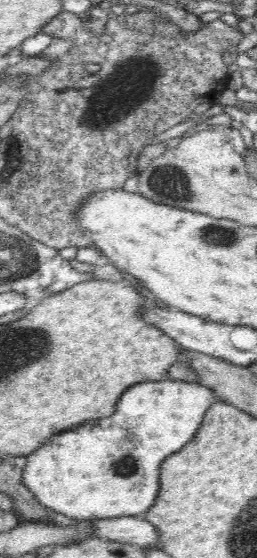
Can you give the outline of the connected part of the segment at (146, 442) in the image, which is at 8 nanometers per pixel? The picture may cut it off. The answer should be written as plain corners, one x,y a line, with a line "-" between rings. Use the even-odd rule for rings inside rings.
177,380
144,382
129,387
121,395
115,413
107,419
91,419
69,429
49,436
37,451
27,456
21,482
35,494
45,508
63,514
68,518
89,522
95,519
121,518
122,516
143,516
157,501
161,463
185,447
197,433
209,407
215,403
215,394
208,387
-
145,403
149,409
143,413
-
127,453
135,459
123,459

